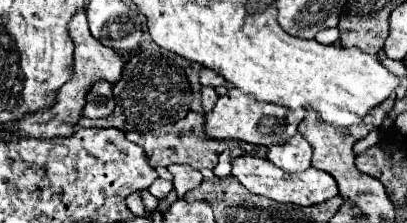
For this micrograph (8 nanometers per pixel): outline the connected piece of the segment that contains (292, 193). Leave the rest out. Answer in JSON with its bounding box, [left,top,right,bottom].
[232,155,338,205]

